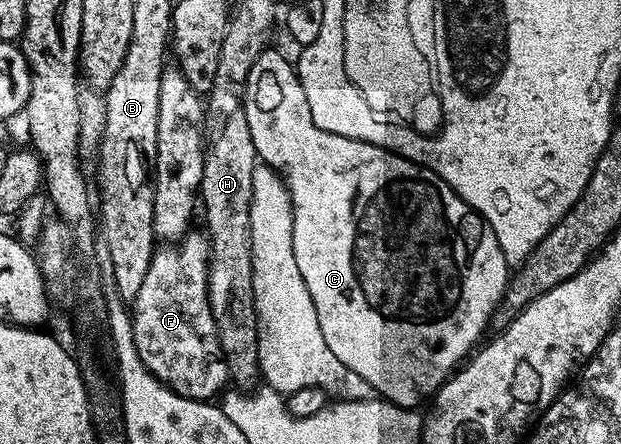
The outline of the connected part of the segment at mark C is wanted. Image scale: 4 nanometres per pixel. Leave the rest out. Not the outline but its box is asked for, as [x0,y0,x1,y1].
[244,47,510,409]

